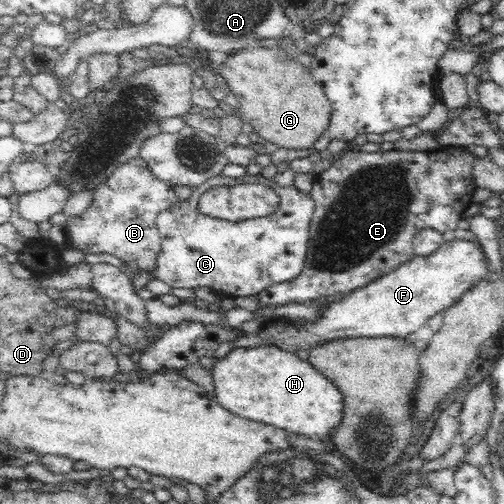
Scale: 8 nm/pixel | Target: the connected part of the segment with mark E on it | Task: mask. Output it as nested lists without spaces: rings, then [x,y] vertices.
[[[444,147],[433,153],[384,151],[381,148],[374,153],[358,150],[337,156],[328,170],[315,177],[309,194],[314,201],[314,210],[302,273],[291,282],[276,284],[259,292],[260,307],[346,295],[410,261],[414,256],[411,252],[413,239],[420,230],[432,228],[443,234],[458,228],[460,219],[468,215],[467,208],[474,202],[472,196],[476,187],[472,172],[474,160],[476,156],[465,147]]]

